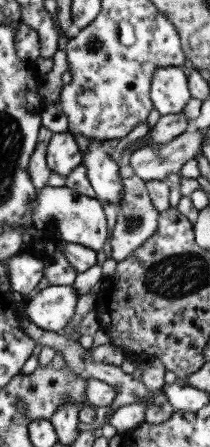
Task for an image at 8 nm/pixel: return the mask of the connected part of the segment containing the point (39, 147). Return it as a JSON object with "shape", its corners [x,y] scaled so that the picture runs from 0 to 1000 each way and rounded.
{"shape":[[[195,284],[176,300],[181,313],[133,362],[138,394],[171,425],[219,416],[305,416],[310,394],[238,383],[214,365],[219,324],[229,324],[248,302],[229,289]]]}

